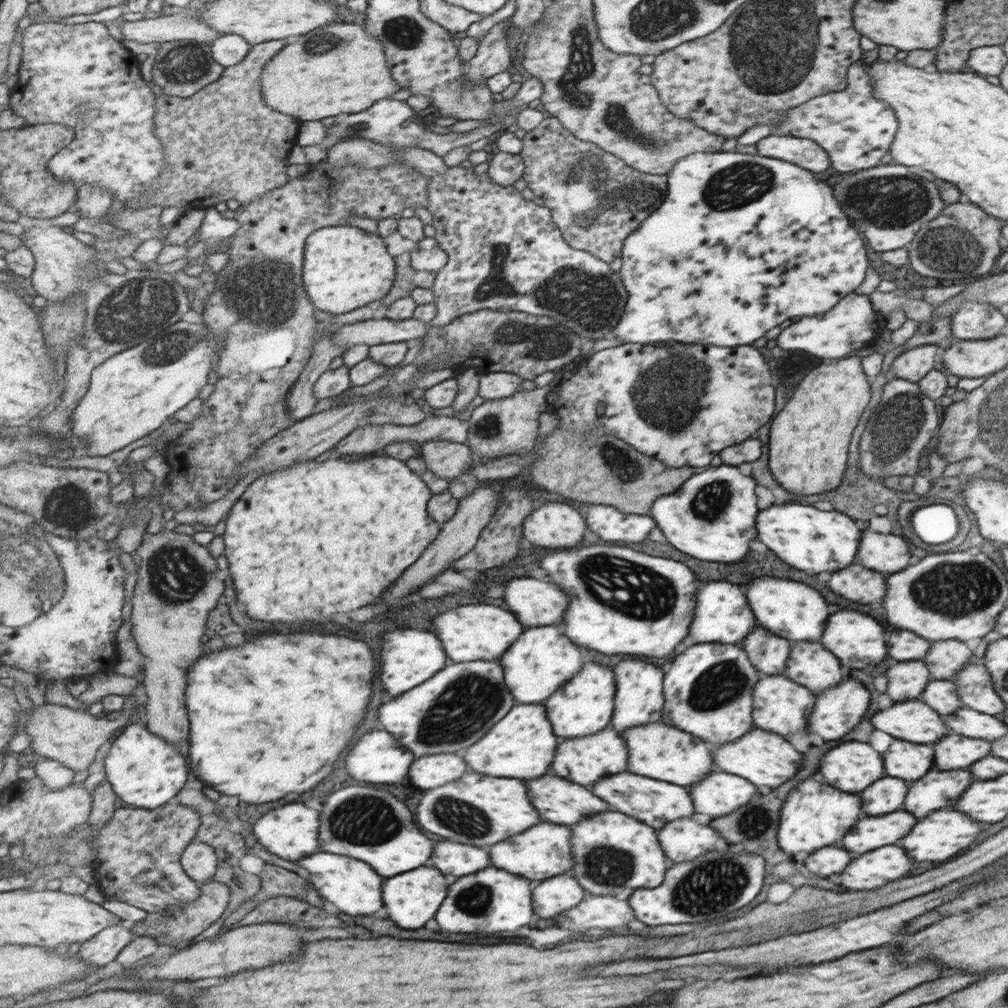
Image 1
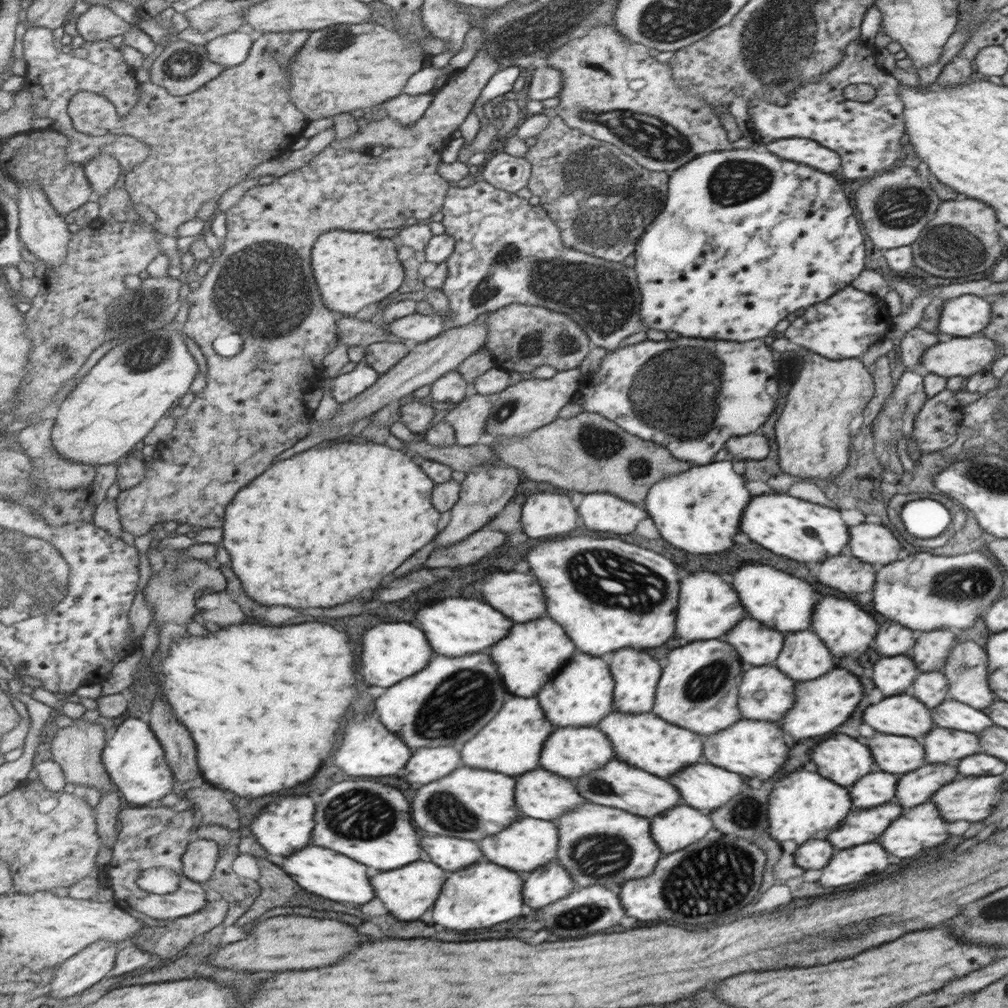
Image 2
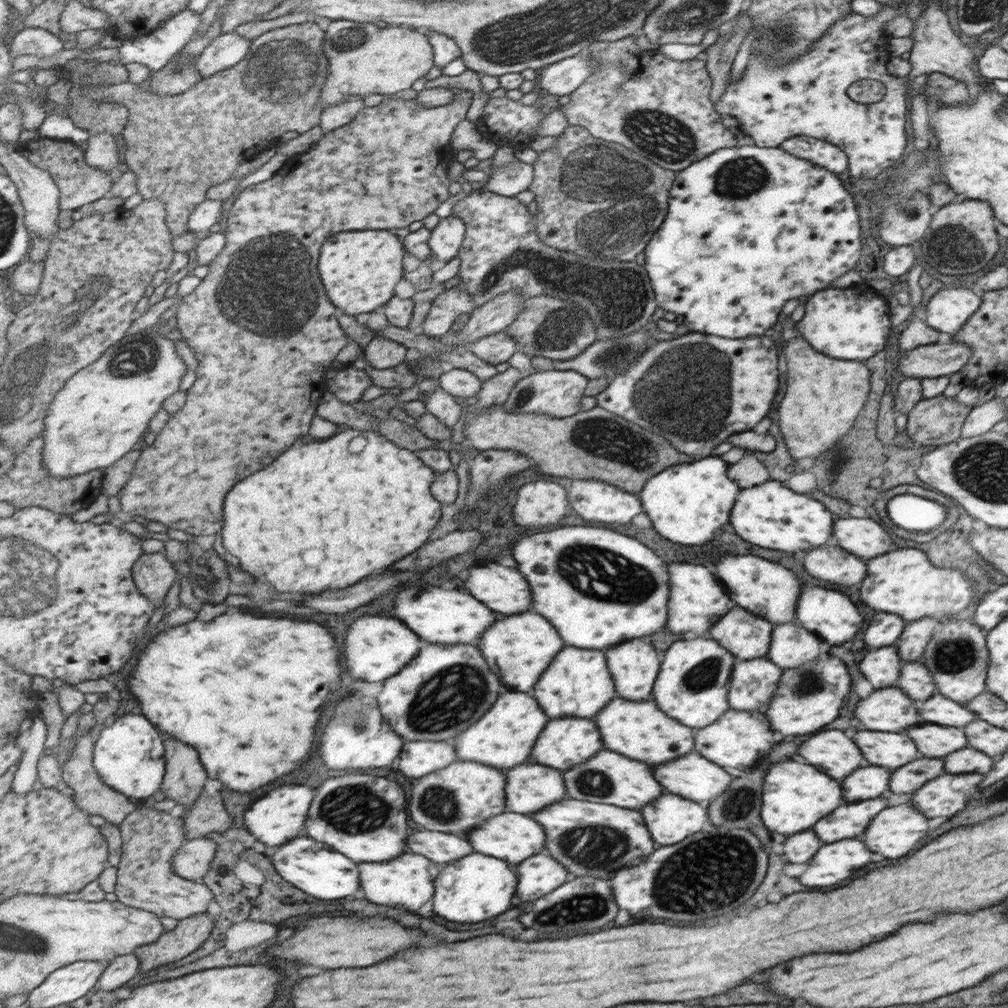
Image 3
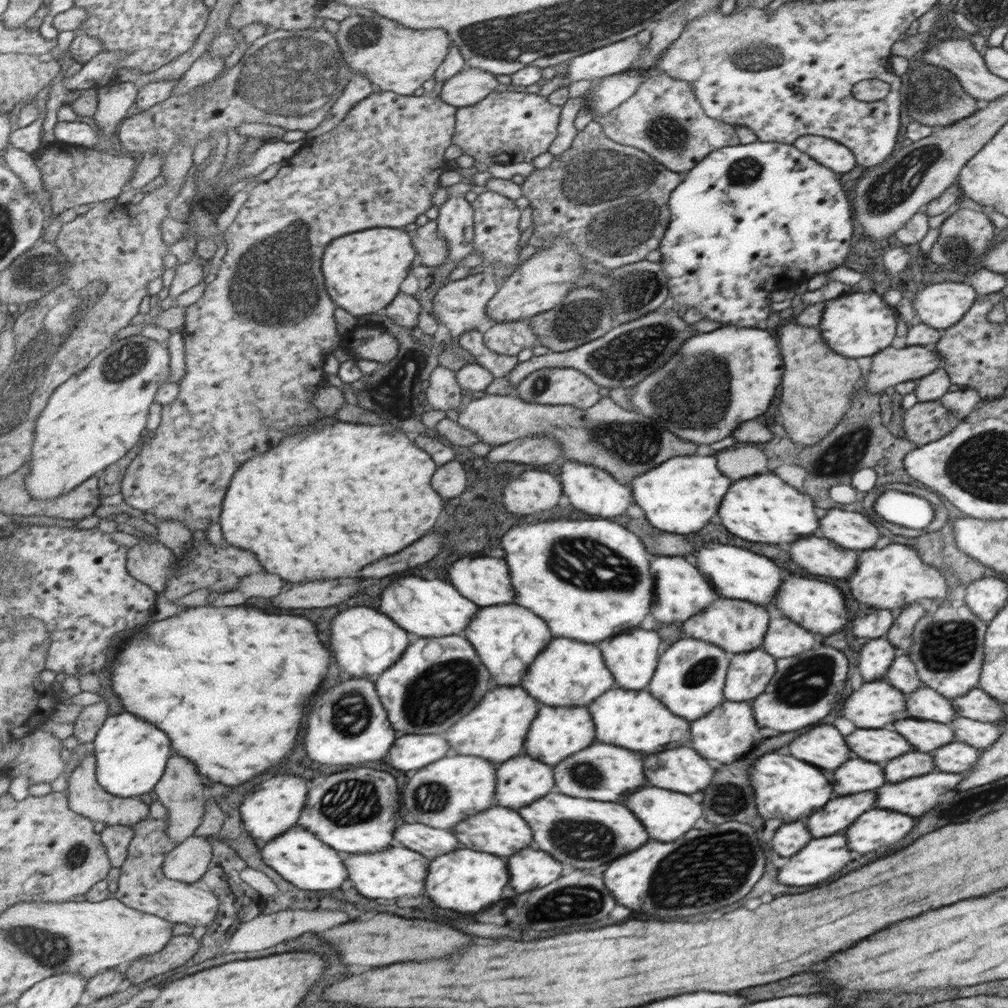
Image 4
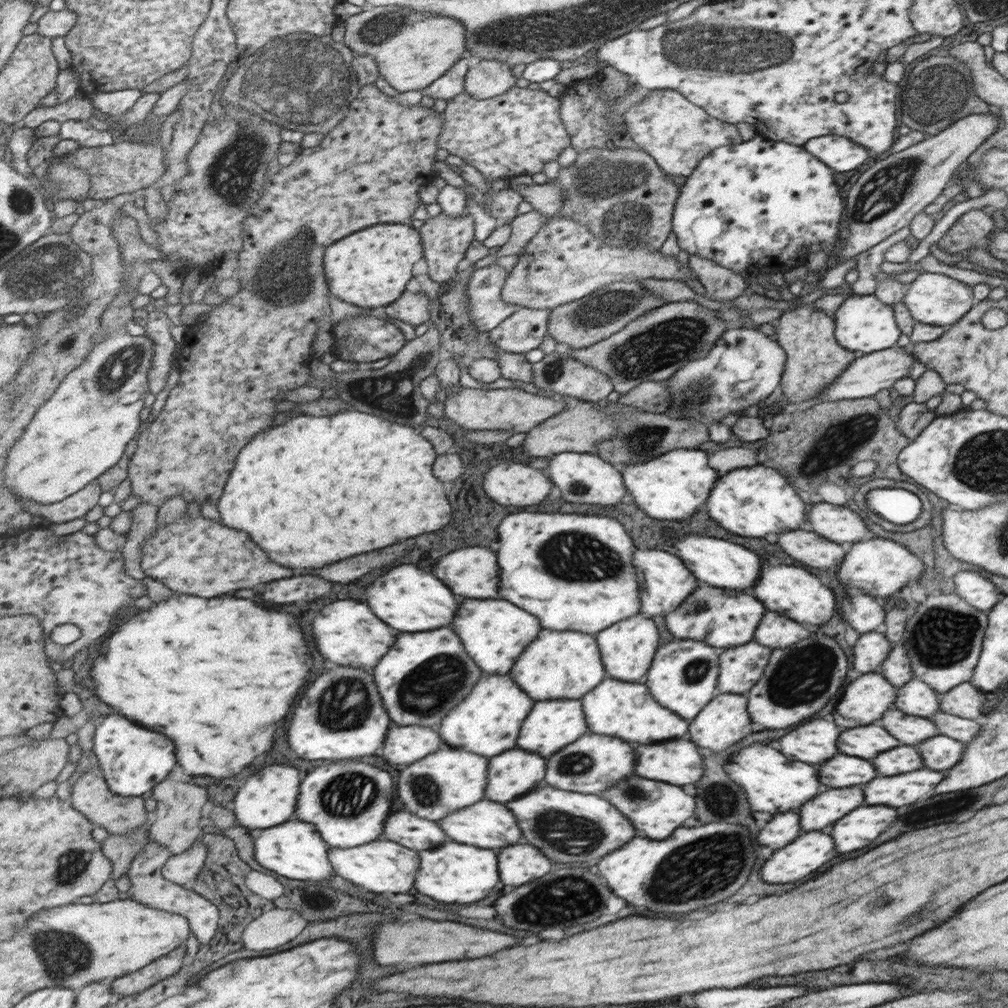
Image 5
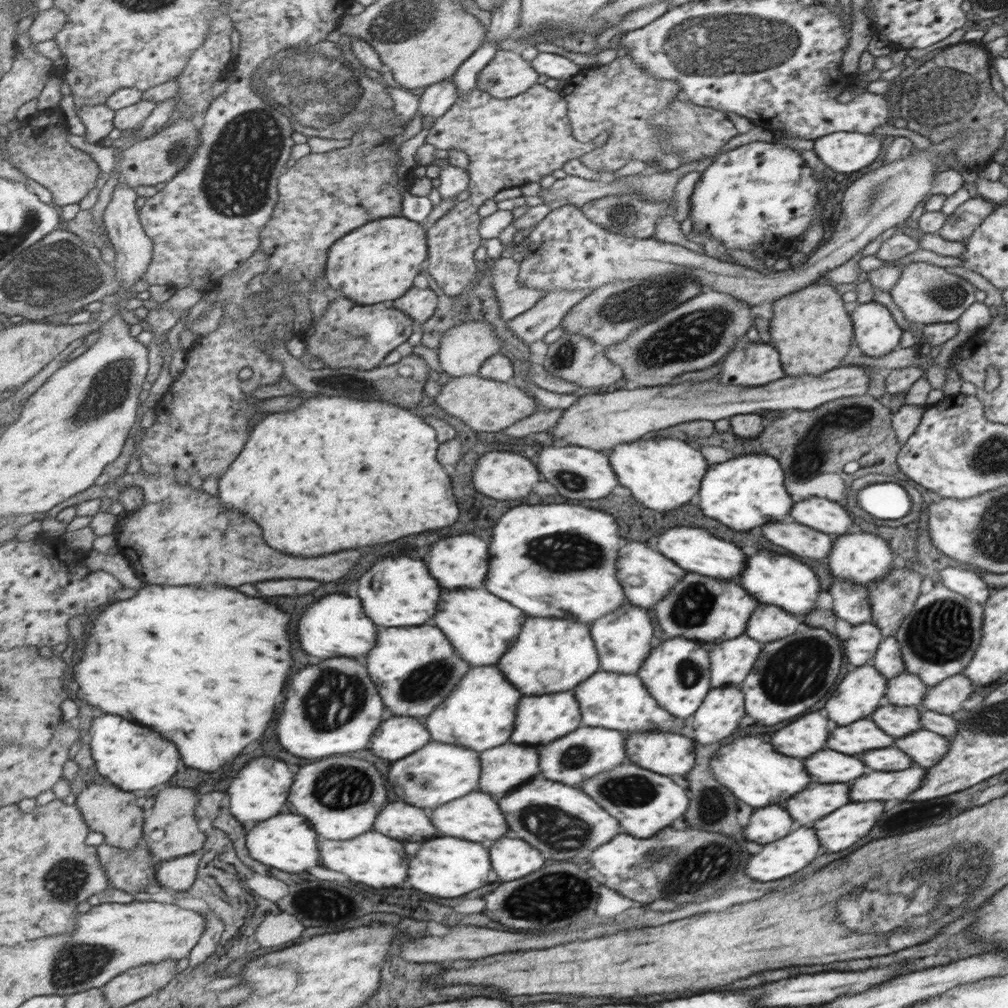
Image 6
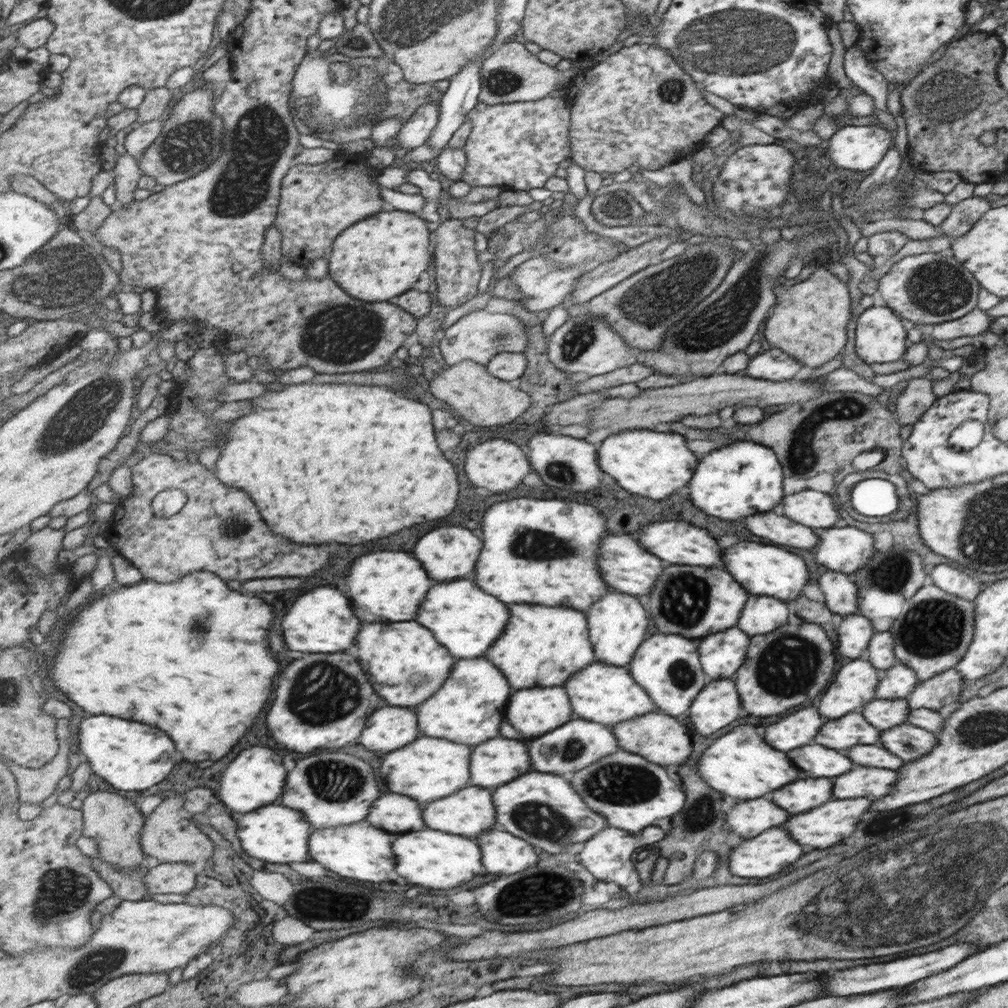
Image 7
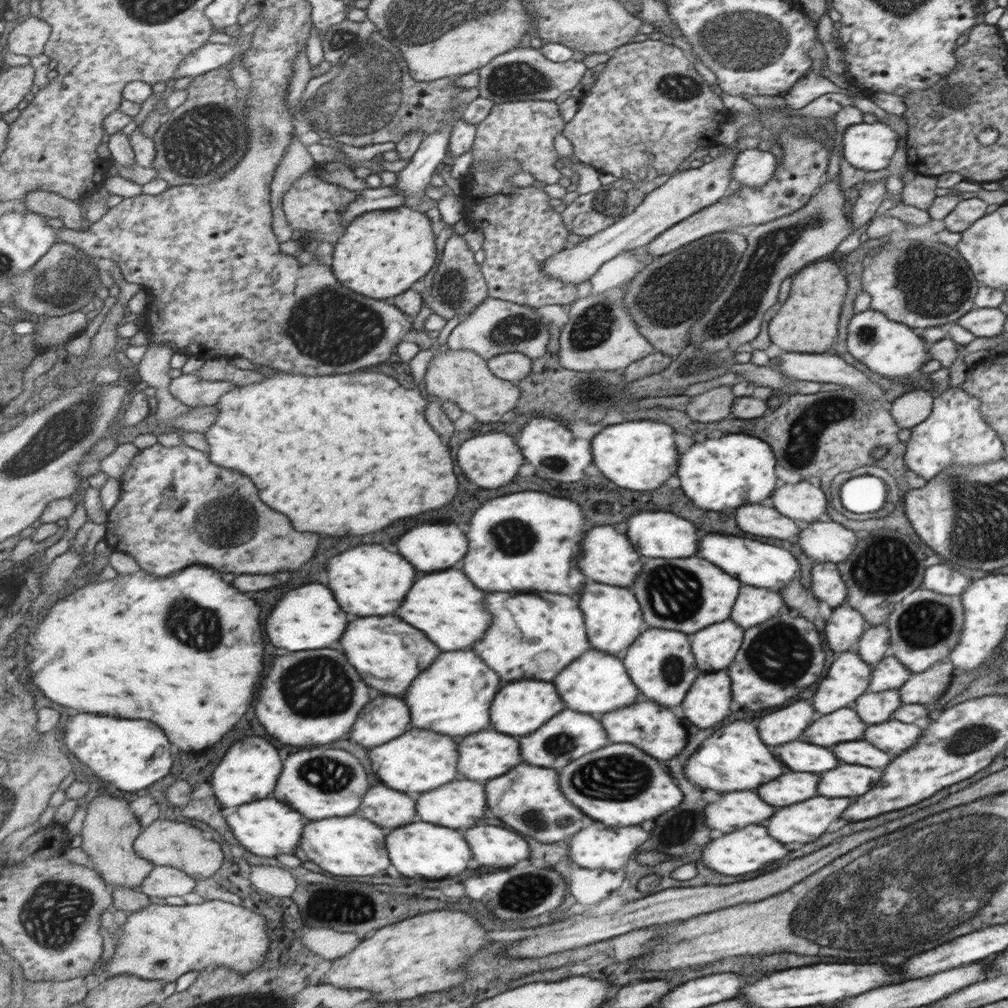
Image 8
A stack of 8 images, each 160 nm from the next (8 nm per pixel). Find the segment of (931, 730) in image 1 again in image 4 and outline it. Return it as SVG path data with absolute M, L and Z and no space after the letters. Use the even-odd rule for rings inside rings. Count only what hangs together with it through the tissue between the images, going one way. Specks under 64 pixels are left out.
M883 680L865 682L843 704L841 716L857 728L883 728L905 712L905 696Z

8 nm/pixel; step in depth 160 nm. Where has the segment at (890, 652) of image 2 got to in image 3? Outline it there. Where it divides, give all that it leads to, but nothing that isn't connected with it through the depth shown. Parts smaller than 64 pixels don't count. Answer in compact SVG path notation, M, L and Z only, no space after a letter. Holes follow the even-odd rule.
M878 612L878 614L875 614L875 620L871 620L866 631L863 632L863 642L866 645L869 644L869 648L893 645L902 633L903 626L900 616Z

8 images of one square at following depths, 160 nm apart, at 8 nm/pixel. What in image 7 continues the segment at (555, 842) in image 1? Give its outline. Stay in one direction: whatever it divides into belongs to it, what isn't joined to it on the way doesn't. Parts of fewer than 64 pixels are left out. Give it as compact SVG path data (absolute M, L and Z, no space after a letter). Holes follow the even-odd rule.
M471 786L459 794L455 792L455 796L446 796L446 798L447 800L445 798L437 800L435 804L429 804L425 808L425 818L427 818L429 828L473 838L473 836L479 836L487 830L492 830L498 820L497 808L493 804L493 792L487 788Z

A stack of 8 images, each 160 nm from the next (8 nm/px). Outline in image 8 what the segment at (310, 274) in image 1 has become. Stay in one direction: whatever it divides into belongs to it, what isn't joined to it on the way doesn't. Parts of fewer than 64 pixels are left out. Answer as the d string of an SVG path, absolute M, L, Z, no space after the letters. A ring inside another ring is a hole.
M411 206L367 212L347 228L343 240L338 240L334 245L332 269L339 280L347 288L379 300L407 292L437 262L437 238L431 220Z

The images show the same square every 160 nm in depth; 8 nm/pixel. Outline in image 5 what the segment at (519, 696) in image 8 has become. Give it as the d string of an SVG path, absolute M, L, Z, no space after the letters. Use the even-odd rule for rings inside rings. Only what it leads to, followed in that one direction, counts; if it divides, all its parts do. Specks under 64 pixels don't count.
M545 700L535 704L535 712L531 712L531 720L523 724L523 732L519 738L519 748L537 752L545 758L551 758L565 746L577 742L585 732L585 718L583 718L583 701L581 700Z

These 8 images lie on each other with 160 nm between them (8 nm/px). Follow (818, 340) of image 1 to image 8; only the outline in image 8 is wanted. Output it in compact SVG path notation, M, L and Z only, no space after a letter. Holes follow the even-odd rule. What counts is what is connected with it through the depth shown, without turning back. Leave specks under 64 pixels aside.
M869 308L852 315L848 321L845 341L847 352L871 372L889 378L906 378L901 383L907 383L921 365L931 360L925 354L923 340L911 332L911 327L907 328L907 325L899 321L888 319L882 312Z

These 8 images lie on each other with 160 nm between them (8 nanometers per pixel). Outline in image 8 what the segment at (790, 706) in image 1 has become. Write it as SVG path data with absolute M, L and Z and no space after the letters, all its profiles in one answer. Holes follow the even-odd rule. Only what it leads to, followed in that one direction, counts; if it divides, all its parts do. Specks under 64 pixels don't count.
M723 620L723 624L711 624L711 628L689 636L694 660L701 672L715 672L729 666L741 644L743 633L743 628L735 622Z

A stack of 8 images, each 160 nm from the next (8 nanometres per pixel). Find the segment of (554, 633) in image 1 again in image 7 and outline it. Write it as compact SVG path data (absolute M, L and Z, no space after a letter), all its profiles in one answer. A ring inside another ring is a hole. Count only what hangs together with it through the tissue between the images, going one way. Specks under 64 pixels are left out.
M451 580L435 582L431 596L423 612L419 612L421 624L427 624L439 636L439 642L451 648L451 654L458 658L481 658L501 638L507 628L507 604L491 593L483 592L475 580Z

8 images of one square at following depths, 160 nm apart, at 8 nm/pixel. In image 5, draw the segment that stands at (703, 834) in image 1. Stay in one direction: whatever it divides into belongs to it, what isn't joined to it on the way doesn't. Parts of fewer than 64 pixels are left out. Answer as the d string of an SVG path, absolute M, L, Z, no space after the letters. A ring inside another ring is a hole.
M631 776L617 782L615 788L607 788L607 796L603 798L611 800L611 804L615 804L623 816L631 816L631 824L635 824L639 832L645 832L643 836L651 836L651 840L665 840L672 835L671 830L676 830L677 824L681 826L693 814L693 798L681 788L655 780L643 780L639 776Z

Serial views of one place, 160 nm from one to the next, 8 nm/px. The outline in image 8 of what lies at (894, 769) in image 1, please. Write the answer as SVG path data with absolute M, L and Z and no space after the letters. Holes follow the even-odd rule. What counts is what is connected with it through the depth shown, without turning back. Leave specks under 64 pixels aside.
M849 708L821 716L815 720L811 732L807 732L807 744L833 746L839 742L851 742L863 738L865 724Z

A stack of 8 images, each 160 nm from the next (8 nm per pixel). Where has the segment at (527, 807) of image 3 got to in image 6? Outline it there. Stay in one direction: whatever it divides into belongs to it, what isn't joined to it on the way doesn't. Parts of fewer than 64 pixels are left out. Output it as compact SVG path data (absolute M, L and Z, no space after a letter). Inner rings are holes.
M505 744L491 748L483 756L483 788L481 792L493 794L495 800L503 798L507 792L529 782L541 766L541 758L535 748L525 748L519 744Z

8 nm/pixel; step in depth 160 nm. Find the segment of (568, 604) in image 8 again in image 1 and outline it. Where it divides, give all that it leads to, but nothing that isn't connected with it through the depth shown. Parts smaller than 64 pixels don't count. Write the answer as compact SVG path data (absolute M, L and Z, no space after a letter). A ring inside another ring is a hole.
M587 662L587 668L574 676L567 684L567 688L561 688L549 702L547 712L551 716L551 722L555 724L555 734L563 738L579 738L597 734L610 726L613 718L614 692L617 683L611 670Z

